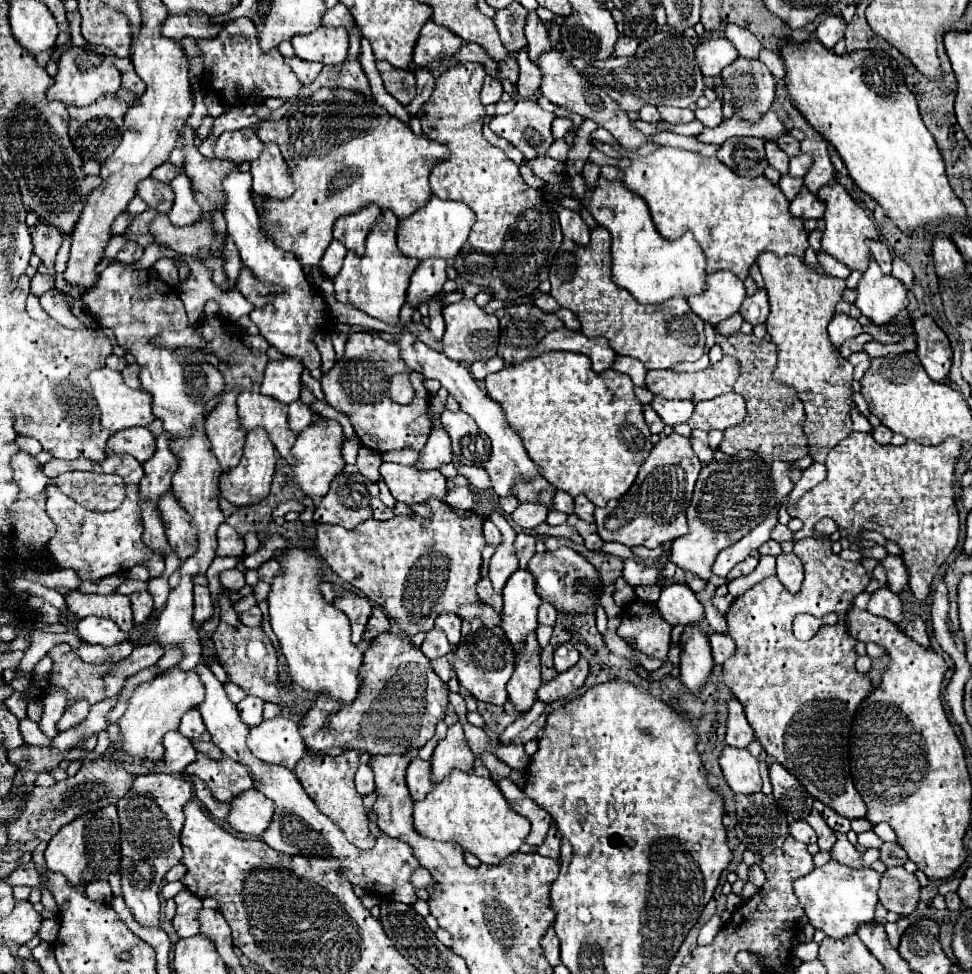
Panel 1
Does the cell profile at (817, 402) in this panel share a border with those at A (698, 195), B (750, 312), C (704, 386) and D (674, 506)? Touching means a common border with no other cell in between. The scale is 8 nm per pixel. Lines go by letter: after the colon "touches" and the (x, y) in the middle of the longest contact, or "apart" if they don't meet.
A: touches (777, 255)
B: touches (769, 304)
C: apart
D: apart

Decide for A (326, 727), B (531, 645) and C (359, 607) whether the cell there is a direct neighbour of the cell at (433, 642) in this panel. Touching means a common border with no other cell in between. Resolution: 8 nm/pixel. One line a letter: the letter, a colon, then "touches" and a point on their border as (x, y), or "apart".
A: touches (424, 654)
B: apart
C: apart

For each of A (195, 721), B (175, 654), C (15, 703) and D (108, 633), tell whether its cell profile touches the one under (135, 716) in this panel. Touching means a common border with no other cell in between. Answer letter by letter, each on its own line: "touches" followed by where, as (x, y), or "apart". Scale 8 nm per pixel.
A: touches (183, 715)
B: touches (169, 667)
C: apart
D: apart

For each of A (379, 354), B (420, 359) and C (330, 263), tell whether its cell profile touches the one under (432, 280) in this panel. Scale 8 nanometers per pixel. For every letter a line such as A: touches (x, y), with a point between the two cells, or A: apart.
A: apart
B: apart
C: apart

